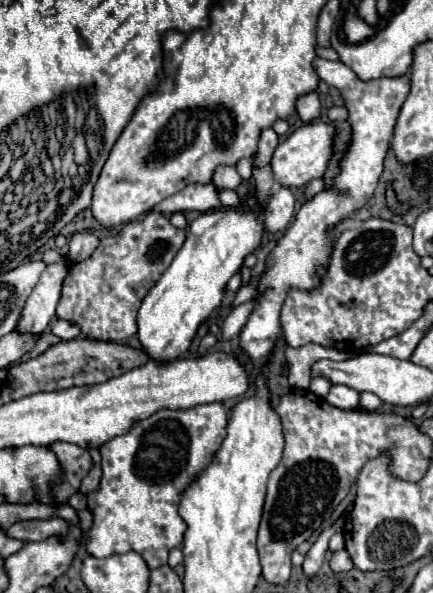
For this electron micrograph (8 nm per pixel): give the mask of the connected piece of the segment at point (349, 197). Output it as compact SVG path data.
M317 57L313 61L313 67L321 81L327 85L339 89L345 107L349 111L349 123L351 123L351 139L347 153L343 155L339 163L339 175L335 175L331 187L323 189L309 201L301 205L301 209L295 215L295 221L289 225L285 235L277 241L275 249L267 257L267 267L265 273L261 275L261 281L257 285L257 305L251 311L245 327L239 333L239 349L253 361L253 365L263 367L275 345L279 335L283 333L279 313L281 305L291 289L299 291L313 291L315 287L321 285L327 263L333 251L333 241L335 241L335 229L341 221L357 213L373 195L379 175L383 173L383 161L389 151L389 143L393 137L393 127L399 115L399 109L403 101L409 95L411 79L409 75L401 77L379 77L371 81L361 81L347 65L341 61L325 61Z

